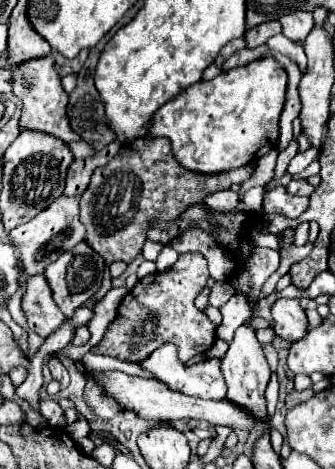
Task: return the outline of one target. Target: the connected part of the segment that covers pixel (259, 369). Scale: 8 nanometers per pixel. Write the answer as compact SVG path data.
M247 323L235 331L229 351L221 361L221 369L223 369L228 388L226 398L231 403L239 403L239 407L247 407L247 411L255 413L255 419L267 419L265 389L271 379L271 369L269 369L267 359L263 355L263 347L255 339L255 331L251 327L247 327Z

